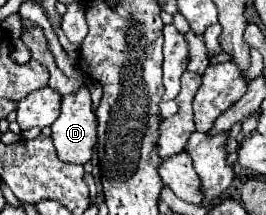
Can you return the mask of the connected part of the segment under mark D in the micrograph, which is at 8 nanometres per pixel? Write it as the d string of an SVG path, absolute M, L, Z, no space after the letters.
M88 88L62 98L62 112L52 124L56 154L68 164L86 164L96 146L96 116Z

